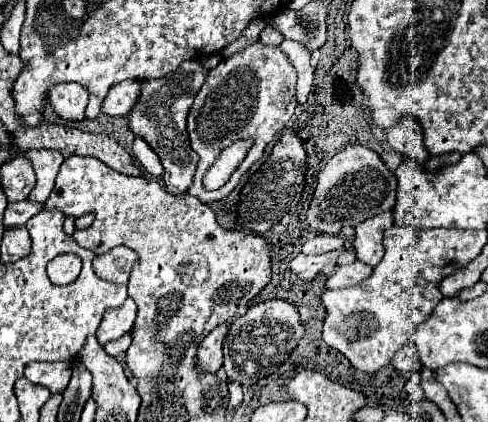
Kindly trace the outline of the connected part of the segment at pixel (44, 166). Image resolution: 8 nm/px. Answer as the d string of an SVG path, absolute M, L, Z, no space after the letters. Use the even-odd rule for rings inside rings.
M29 149L25 151L25 157L33 163L33 169L37 173L37 185L29 197L39 199L43 203L53 189L55 177L63 163L63 155L59 151L49 151L49 149Z

